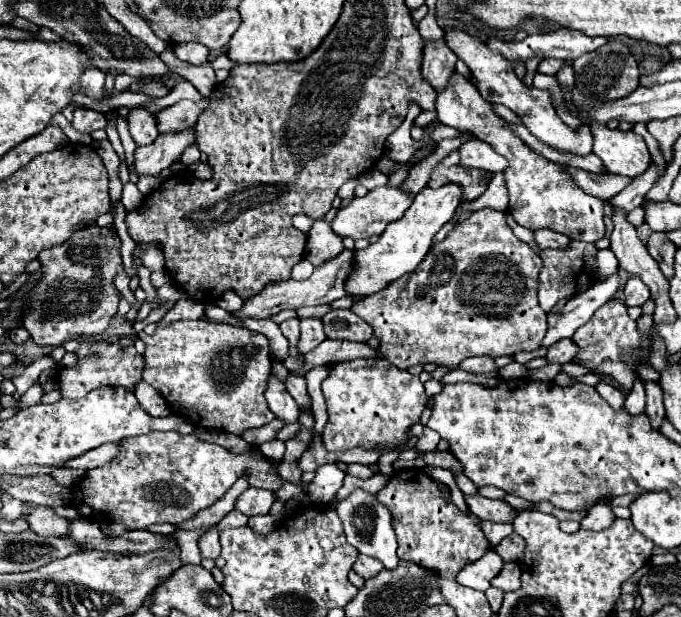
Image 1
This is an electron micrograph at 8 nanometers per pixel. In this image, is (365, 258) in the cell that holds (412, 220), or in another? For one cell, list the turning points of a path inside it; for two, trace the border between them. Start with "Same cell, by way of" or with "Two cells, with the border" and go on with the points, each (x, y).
Same cell, by way of (393, 260)

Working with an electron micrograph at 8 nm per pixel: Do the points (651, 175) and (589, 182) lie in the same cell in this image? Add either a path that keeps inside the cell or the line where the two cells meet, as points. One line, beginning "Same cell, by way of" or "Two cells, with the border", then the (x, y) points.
Two cells, with the border (609, 202), (613, 197), (615, 197), (615, 195), (618, 195), (621, 191), (624, 191), (625, 187), (628, 187), (631, 184), (632, 178)

